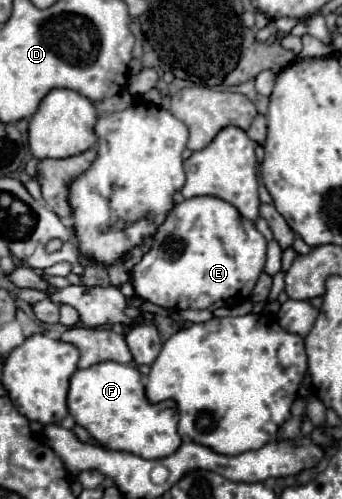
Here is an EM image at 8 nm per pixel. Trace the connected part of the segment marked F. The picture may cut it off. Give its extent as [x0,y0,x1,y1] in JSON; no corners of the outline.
[67,362,181,460]

